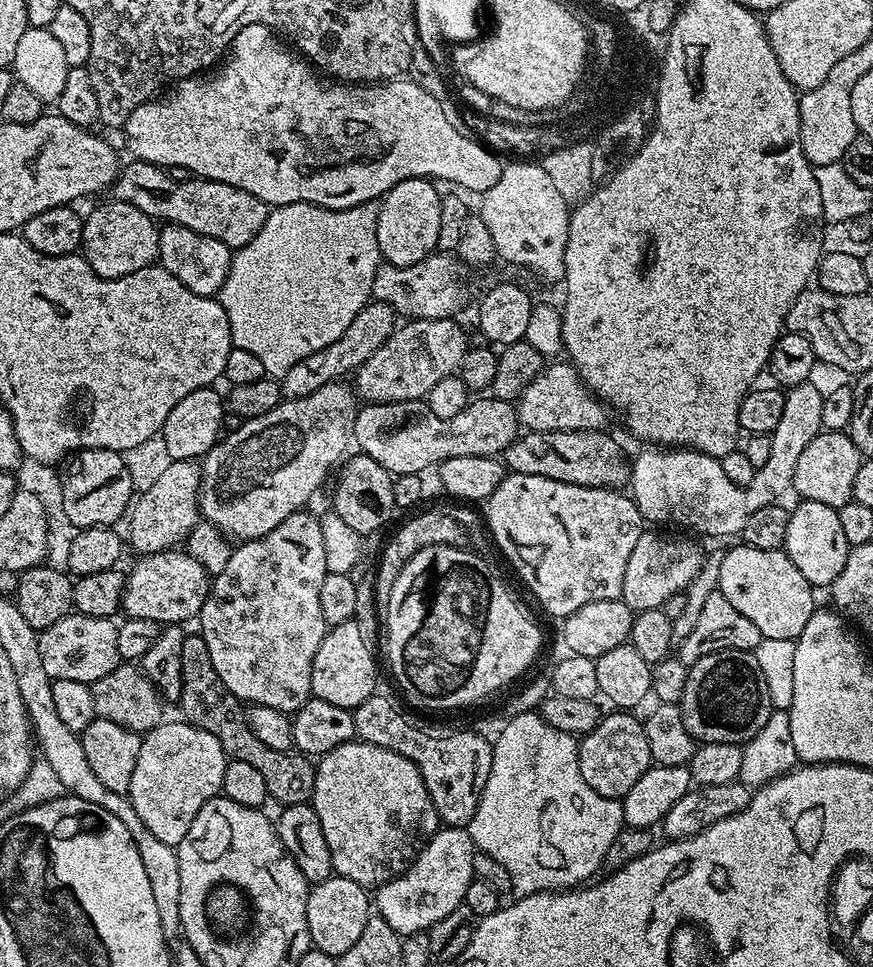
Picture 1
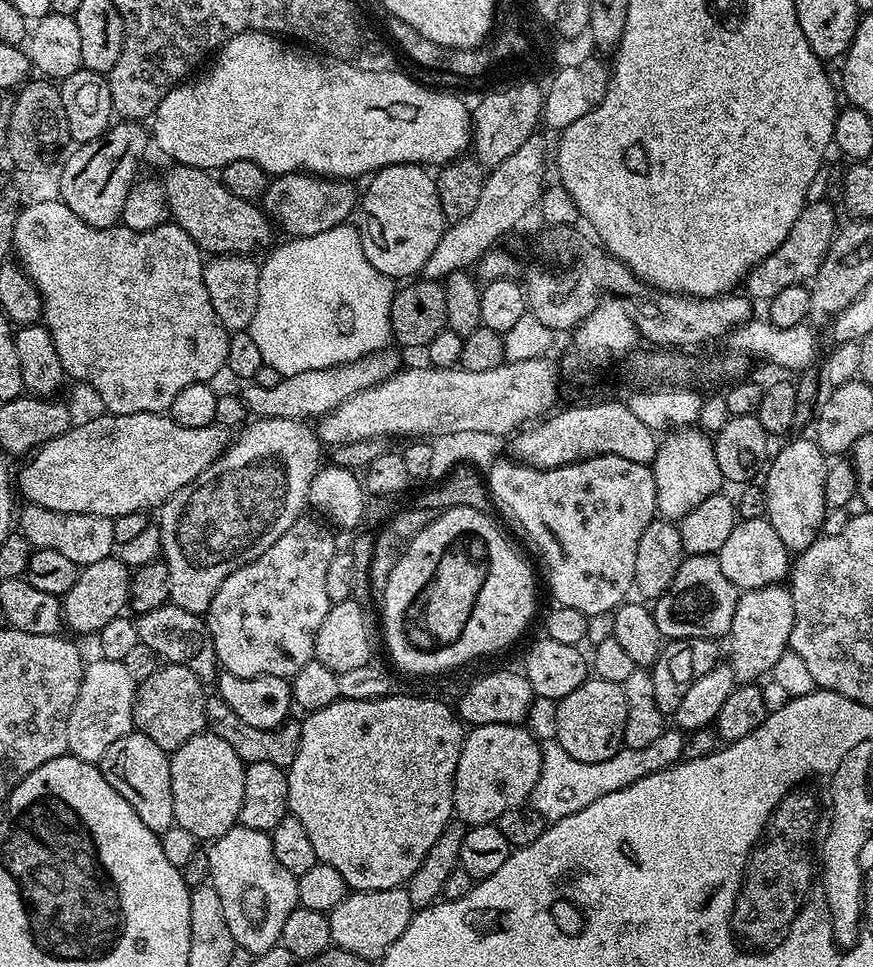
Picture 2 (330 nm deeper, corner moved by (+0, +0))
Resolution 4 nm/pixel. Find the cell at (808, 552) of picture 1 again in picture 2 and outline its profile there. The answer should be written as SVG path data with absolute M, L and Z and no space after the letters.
M789 439L780 453L771 457L766 468L768 477L762 480L766 498L766 518L774 526L774 534L782 538L789 553L799 554L818 539L824 527L826 502L826 470L829 461L815 439Z

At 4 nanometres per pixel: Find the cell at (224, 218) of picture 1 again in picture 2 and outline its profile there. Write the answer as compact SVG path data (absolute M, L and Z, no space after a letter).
M287 172L281 176L272 176L262 201L262 207L268 219L277 229L280 228L289 237L313 236L322 234L334 226L345 223L348 215L358 208L358 188L355 183L314 176L310 172Z

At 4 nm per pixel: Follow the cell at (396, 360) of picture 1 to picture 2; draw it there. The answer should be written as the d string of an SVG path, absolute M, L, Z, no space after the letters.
M391 347L371 352L368 356L358 358L349 364L339 364L337 368L326 370L302 370L302 374L284 376L278 386L258 386L254 382L243 385L244 404L256 418L290 418L307 421L308 416L319 418L332 412L342 402L362 390L366 390L388 380L401 371L400 356L392 352Z

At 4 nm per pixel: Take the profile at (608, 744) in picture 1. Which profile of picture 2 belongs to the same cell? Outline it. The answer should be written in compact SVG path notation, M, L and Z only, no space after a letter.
M589 678L582 686L578 686L578 690L566 694L566 698L559 700L555 708L554 740L562 746L562 750L566 750L566 754L570 754L570 758L593 764L606 762L620 751L626 730L626 694L623 684Z

